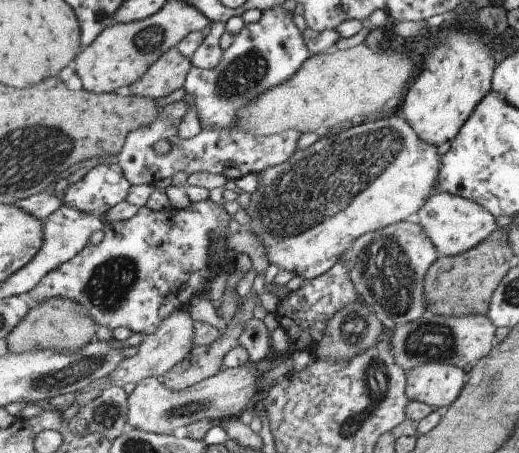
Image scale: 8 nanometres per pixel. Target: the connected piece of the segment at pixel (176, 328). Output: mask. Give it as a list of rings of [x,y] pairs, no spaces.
[[[186,309],[177,310],[169,315],[161,325],[159,331],[151,337],[146,337],[139,342],[138,351],[134,356],[127,358],[107,375],[108,386],[125,387],[125,385],[139,385],[147,377],[162,379],[163,376],[174,369],[178,363],[189,357],[196,347],[193,345],[193,318]]]

